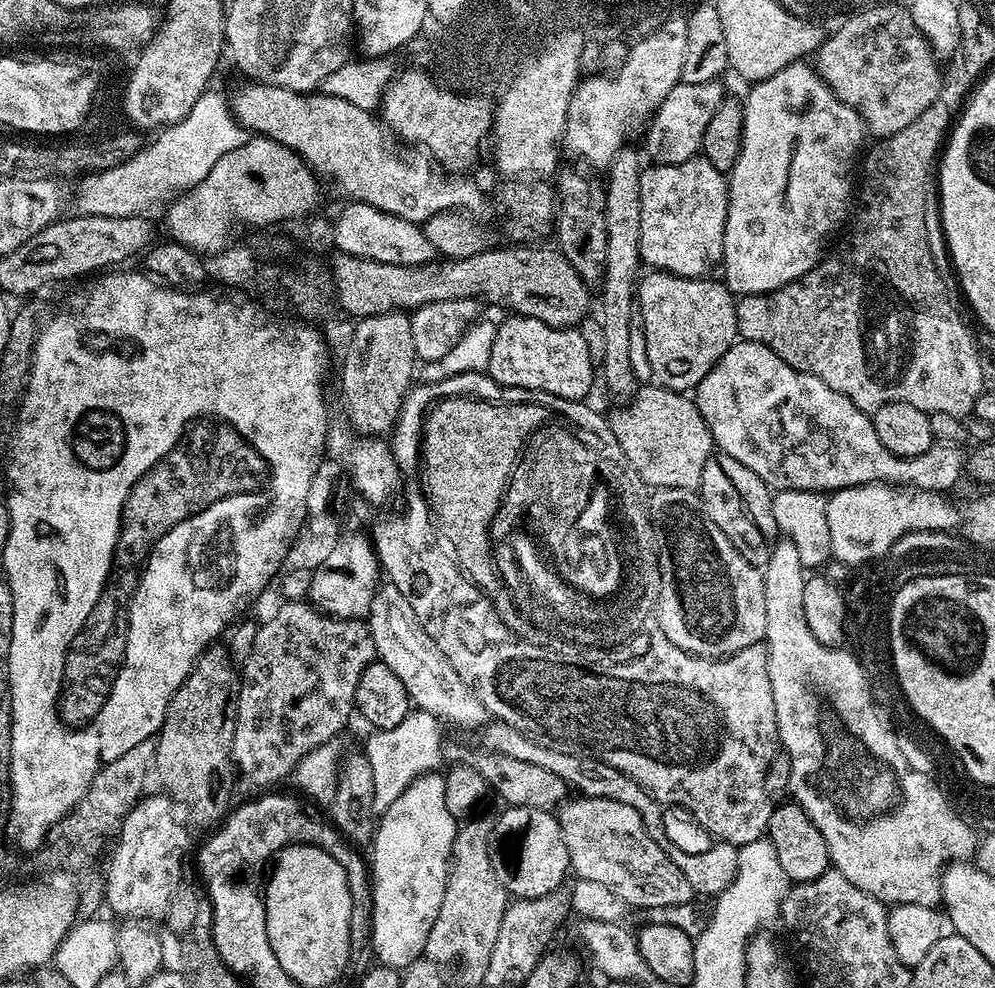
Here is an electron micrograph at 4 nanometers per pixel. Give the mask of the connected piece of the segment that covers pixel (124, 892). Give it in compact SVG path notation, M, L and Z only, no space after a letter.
M145 795L133 805L115 841L116 849L112 852L112 861L108 864L104 880L106 908L113 912L113 917L159 917L162 906L169 904L182 880L180 863L188 852L188 832L184 829L185 821L176 817L178 808L172 797L159 795Z

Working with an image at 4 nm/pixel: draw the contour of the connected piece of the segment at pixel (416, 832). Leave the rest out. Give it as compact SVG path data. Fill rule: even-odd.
M425 774L417 777L393 804L379 817L375 839L370 844L370 883L372 885L372 946L374 956L381 965L397 970L407 969L415 962L430 938L434 918L442 906L446 894L448 869L452 858L452 843L456 837L458 822L446 806L444 777Z

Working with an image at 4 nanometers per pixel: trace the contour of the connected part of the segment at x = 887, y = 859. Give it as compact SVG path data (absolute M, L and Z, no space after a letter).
M777 539L763 574L770 690L774 694L780 743L792 767L791 799L810 814L822 838L826 838L831 867L846 874L858 890L866 890L866 894L878 898L885 906L913 904L936 908L942 900L940 880L944 869L953 862L968 862L975 857L977 829L948 805L939 786L926 773L912 768L904 757L899 738L872 701L869 677L855 655L848 650L844 652L843 647L827 648L810 634L802 606L806 569L791 540Z

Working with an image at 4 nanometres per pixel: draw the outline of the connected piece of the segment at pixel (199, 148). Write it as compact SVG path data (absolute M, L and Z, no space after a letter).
M210 88L202 93L191 107L190 114L176 124L167 125L157 136L158 140L141 147L134 155L114 167L101 169L97 174L85 175L81 182L77 211L83 216L132 217L147 213L158 202L167 201L179 192L190 190L208 176L219 158L230 150L237 149L250 139L247 129L237 123L231 113L227 97Z

